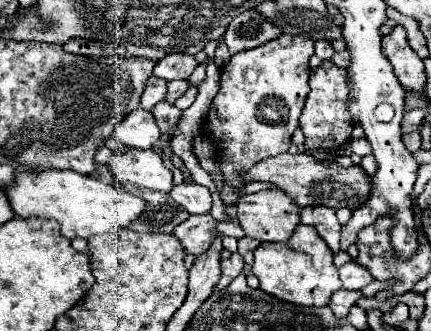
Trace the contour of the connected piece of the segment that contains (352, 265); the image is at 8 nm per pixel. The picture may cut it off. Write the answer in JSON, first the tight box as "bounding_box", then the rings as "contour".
{"bounding_box":[338,260,374,290],"contour":[[[356,260],[340,266],[338,272],[340,272],[342,286],[344,286],[346,290],[360,290],[362,286],[374,282],[374,278],[370,276],[370,272],[368,272],[364,266],[358,266]]]}

